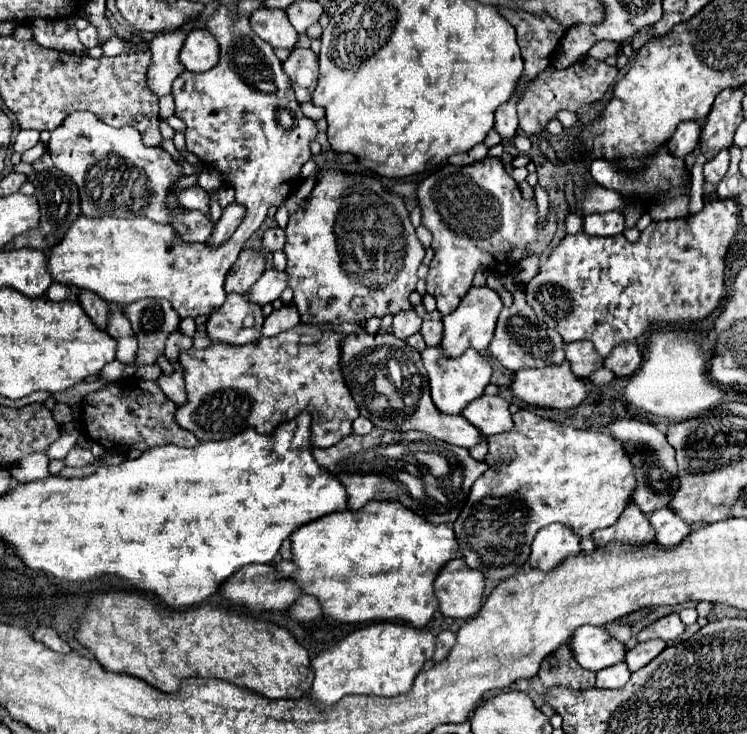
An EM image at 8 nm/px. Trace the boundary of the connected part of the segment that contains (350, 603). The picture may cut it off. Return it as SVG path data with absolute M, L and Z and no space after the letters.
M368 502L364 508L360 508L360 512L350 512L350 510L344 510L344 512L332 512L320 520L312 520L304 526L300 526L292 536L292 560L294 564L298 566L296 572L290 576L292 582L296 582L300 586L300 590L304 594L312 594L318 598L320 606L322 606L322 614L326 618L334 618L336 622L342 622L342 624L358 624L358 622L408 622L416 628L422 628L426 626L430 620L432 620L432 614L438 610L438 600L434 596L434 580L440 572L440 568L452 560L452 558L460 558L460 550L458 550L458 542L454 538L454 532L450 526L446 524L440 524L440 526L434 526L434 524L428 524L424 518L420 518L418 514L414 514L412 510L408 510L406 506L402 506L400 502Z

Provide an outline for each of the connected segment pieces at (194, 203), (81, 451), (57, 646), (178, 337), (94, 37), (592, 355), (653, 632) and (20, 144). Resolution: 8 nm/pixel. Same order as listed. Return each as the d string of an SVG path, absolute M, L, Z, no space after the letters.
M172 184L170 188L172 194L176 194L178 202L182 208L186 210L200 210L200 212L208 212L208 194L198 186L188 186L188 188L180 188L178 184Z
M74 446L66 458L64 458L64 464L66 466L76 466L76 468L82 468L82 466L88 466L94 462L94 454L88 450L88 448L80 448L80 446Z
M46 628L46 630L44 630L42 642L44 642L48 648L52 648L54 652L60 652L60 654L68 654L68 652L70 652L70 646L58 636L58 632L56 632L54 628Z
M178 328L176 332L172 332L172 336L168 336L164 354L166 354L166 358L176 360L176 358L178 358L178 354L180 354L180 350L184 350L184 348L192 348L192 338L188 338L188 336L180 334L180 328Z
M88 26L84 30L78 32L78 40L86 46L86 48L94 48L98 44L98 34L96 34L96 28L94 26Z
M570 342L566 344L566 360L570 362L570 370L578 378L588 378L592 372L602 368L602 358L598 356L592 342Z
M670 614L670 616L664 616L656 622L652 622L650 626L646 626L644 630L640 630L636 634L636 640L638 642L644 642L644 640L652 640L652 638L662 638L666 642L672 642L676 640L680 634L684 632L684 624L680 622L678 614Z
M20 130L18 136L16 136L16 142L14 142L14 150L18 154L30 150L32 146L36 146L40 142L40 132L38 130Z

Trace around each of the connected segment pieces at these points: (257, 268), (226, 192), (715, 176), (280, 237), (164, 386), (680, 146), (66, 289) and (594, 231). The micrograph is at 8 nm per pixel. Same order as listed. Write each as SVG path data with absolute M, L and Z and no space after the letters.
M242 250L226 276L226 284L224 284L226 292L236 292L236 294L250 292L254 282L262 276L264 268L266 268L266 262L260 252Z
M222 184L220 190L218 190L218 204L220 204L220 208L226 208L232 202L234 202L234 188L228 186L228 184Z
M722 150L716 158L712 158L710 162L706 162L704 164L704 178L706 178L706 182L718 184L724 178L726 170L728 170L728 162L730 162L728 150Z
M268 228L268 230L262 234L262 248L268 250L268 252L282 250L284 244L286 244L284 228Z
M172 372L172 374L160 374L156 378L156 382L160 384L160 390L176 404L184 404L186 402L186 388L184 388L184 376L182 372Z
M684 122L678 126L674 136L668 140L668 152L672 152L678 158L684 158L690 154L700 140L700 126L696 122Z
M52 282L52 288L48 288L46 296L54 302L64 302L64 300L74 300L74 294L70 290L70 286L60 284L60 282Z
M604 212L584 216L584 232L588 236L616 236L624 232L622 212Z

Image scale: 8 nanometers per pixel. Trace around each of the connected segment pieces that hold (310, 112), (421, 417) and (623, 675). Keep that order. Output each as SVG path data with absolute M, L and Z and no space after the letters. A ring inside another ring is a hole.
M308 100L308 102L300 102L300 108L302 108L304 116L308 116L308 118L312 118L312 120L320 120L320 118L324 118L324 108L314 106L312 100Z
M360 332L360 334L348 334L340 342L340 370L344 374L346 386L360 410L360 414L368 420L372 420L374 426L386 428L386 430L418 430L424 432L436 440L442 440L446 444L462 446L462 448L472 448L482 442L482 434L464 418L464 416L444 416L430 398L430 386L428 386L428 374L422 364L420 352L408 346L406 340L398 340L392 334L376 332ZM388 362L400 362L400 372L402 372L402 382L392 382L396 386L396 392L400 396L400 406L392 408L390 398L386 394L376 392L376 380L380 376L388 378Z
M626 662L596 672L596 688L622 688L628 680L630 680L630 670L626 668Z

